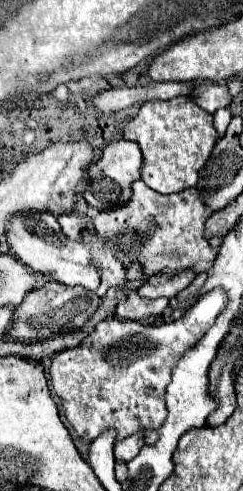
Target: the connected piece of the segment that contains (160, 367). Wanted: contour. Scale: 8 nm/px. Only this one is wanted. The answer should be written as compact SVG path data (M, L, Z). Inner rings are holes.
M212 289L204 293L178 321L170 321L164 325L142 325L138 321L126 321L126 319L104 319L96 325L96 329L82 339L78 347L64 349L58 355L54 355L50 363L50 381L56 391L56 395L62 399L64 413L74 427L74 431L82 439L96 439L106 429L116 429L118 439L124 439L140 429L158 429L166 419L166 407L164 407L164 391L170 383L170 373L180 355L196 345L200 335L204 335L220 311L224 309L226 295L220 289Z

